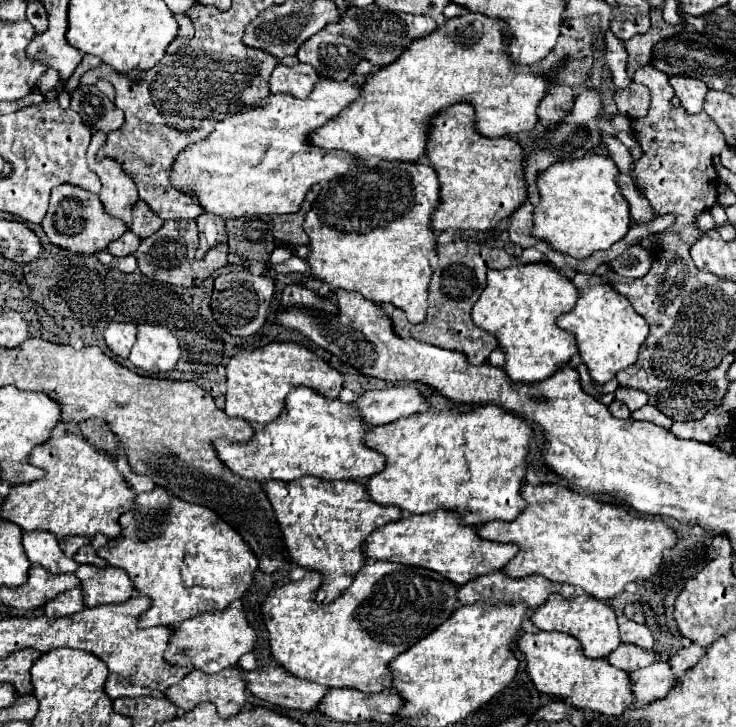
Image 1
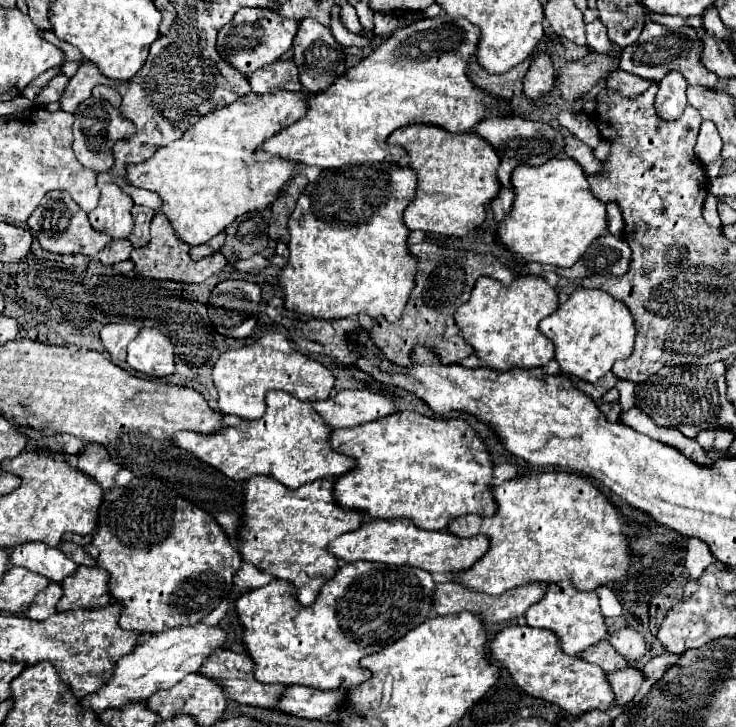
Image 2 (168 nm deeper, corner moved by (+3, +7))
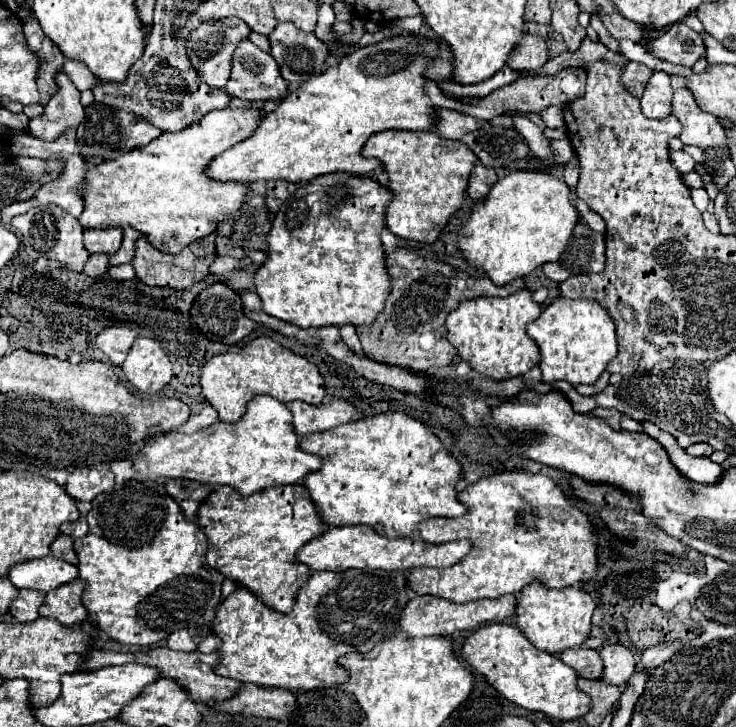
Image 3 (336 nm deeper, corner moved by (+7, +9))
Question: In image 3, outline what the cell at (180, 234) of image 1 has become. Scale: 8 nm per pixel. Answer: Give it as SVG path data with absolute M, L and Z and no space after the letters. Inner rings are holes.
M143 235L135 243L133 269L137 277L147 285L189 289L193 283L203 281L209 275L209 265L217 255L197 257L191 251L181 251L177 255L165 255L153 249L149 239Z

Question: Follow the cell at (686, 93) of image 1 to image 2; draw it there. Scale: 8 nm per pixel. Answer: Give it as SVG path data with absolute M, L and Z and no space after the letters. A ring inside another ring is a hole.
M667 73L661 79L659 91L655 95L655 113L665 121L675 121L677 117L681 117L687 107L685 89L687 81L685 77L681 77L681 73Z

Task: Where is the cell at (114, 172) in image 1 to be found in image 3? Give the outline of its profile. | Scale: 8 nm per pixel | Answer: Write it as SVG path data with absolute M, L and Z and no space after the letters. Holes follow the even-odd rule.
M101 229L101 231L85 231L83 243L89 253L115 253L121 247L123 231L117 229Z

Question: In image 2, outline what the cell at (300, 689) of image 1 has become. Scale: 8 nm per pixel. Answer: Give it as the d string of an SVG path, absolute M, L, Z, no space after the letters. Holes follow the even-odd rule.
M221 649L221 651L213 651L201 665L199 675L209 677L213 681L217 681L217 685L221 685L223 693L227 699L241 703L241 705L253 705L253 707L273 707L277 701L277 695L281 695L281 689L285 689L285 685L267 685L267 683L259 683L253 677L253 661L249 661L249 655L245 653L233 653L229 649Z

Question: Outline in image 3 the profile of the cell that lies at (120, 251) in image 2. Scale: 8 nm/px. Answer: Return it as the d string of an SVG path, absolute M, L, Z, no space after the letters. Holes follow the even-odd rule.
M91 255L83 271L91 277L99 277L105 275L107 269L109 269L109 255Z

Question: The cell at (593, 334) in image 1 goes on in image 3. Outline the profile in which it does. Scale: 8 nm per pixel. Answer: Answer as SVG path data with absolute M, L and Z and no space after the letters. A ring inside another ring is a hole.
M557 297L543 309L539 319L527 325L527 335L541 349L539 367L545 383L569 381L573 387L595 383L619 349L613 317L601 307L601 303L595 303L595 299Z

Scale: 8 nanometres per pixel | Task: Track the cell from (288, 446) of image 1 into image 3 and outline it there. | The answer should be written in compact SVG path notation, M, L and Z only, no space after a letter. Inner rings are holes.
M259 395L257 399L249 401L247 413L237 423L217 421L211 427L207 427L205 431L197 431L191 435L175 431L175 433L161 435L161 437L153 439L151 443L147 443L143 453L135 455L135 469L139 471L135 480L138 482L159 480L164 483L165 479L185 477L185 479L195 479L195 481L201 481L207 485L233 485L241 495L251 495L255 491L261 491L261 489L273 487L273 485L301 483L305 479L305 475L309 475L309 473L317 471L317 467L321 467L321 457L301 451L297 447L297 443L299 443L299 435L297 435L297 431L293 431L293 413L289 411L289 407L285 403L273 399L271 395Z

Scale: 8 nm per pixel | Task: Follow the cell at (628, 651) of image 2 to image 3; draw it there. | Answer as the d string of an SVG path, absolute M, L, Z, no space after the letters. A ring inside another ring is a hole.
M619 643L605 645L601 649L601 659L605 663L605 671L601 679L611 685L623 685L635 673L635 667L637 667L633 651Z

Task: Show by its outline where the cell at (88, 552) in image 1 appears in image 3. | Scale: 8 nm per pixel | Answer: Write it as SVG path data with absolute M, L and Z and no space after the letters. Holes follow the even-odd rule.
M59 535L53 543L51 543L51 553L59 559L65 559L73 565L77 565L77 553L73 551L73 539L67 535Z

